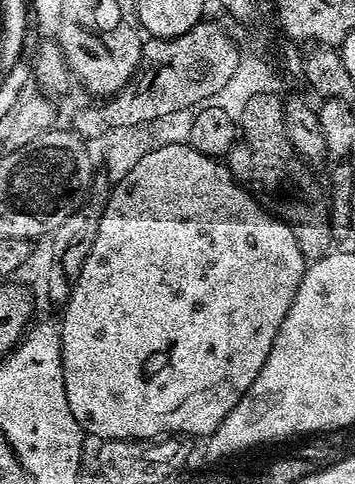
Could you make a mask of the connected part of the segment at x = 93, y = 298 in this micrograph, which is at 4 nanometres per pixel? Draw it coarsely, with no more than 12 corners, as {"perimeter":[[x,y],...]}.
{"perimeter":[[187,143],[114,184],[62,308],[96,440],[210,437],[303,280]]}

